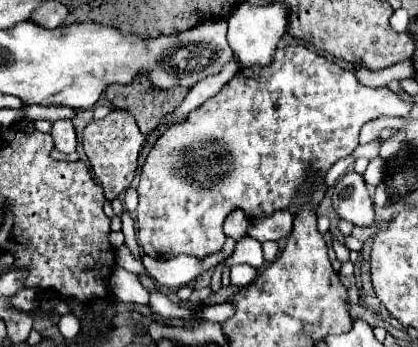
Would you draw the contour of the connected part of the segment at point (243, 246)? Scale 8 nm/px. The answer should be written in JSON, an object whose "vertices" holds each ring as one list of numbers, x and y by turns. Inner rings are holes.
{"vertices":[[249,235,241,237,241,239,237,241,237,245,235,245,233,255,227,259,227,265,229,265,229,267,239,265,239,263,247,263,247,265,259,269,259,267,265,263,263,251,261,251,261,243,255,241,253,237,249,237]]}

